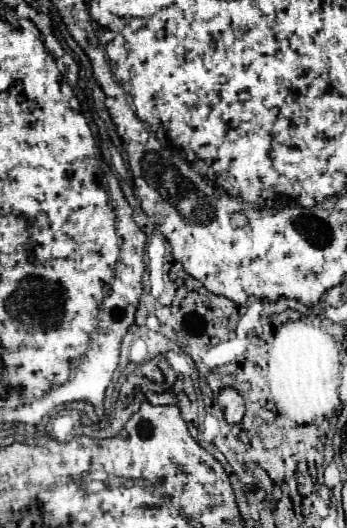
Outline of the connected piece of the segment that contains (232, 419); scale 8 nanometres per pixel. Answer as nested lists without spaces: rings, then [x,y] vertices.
[[[222,389],[218,395],[218,405],[224,411],[224,417],[230,425],[240,423],[244,417],[244,399],[234,389]]]

